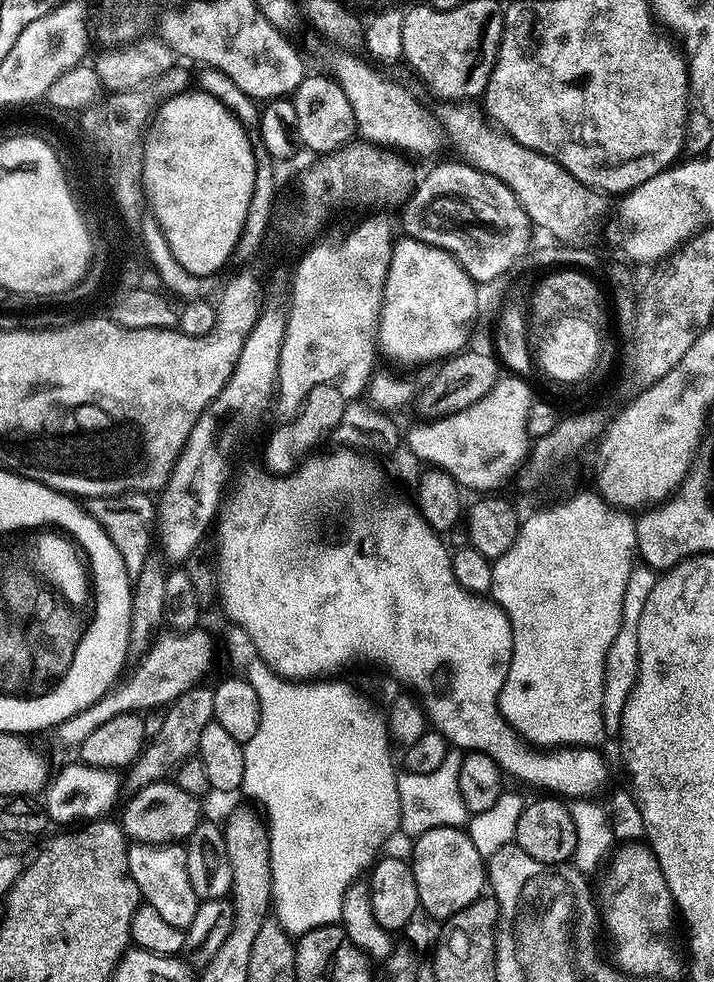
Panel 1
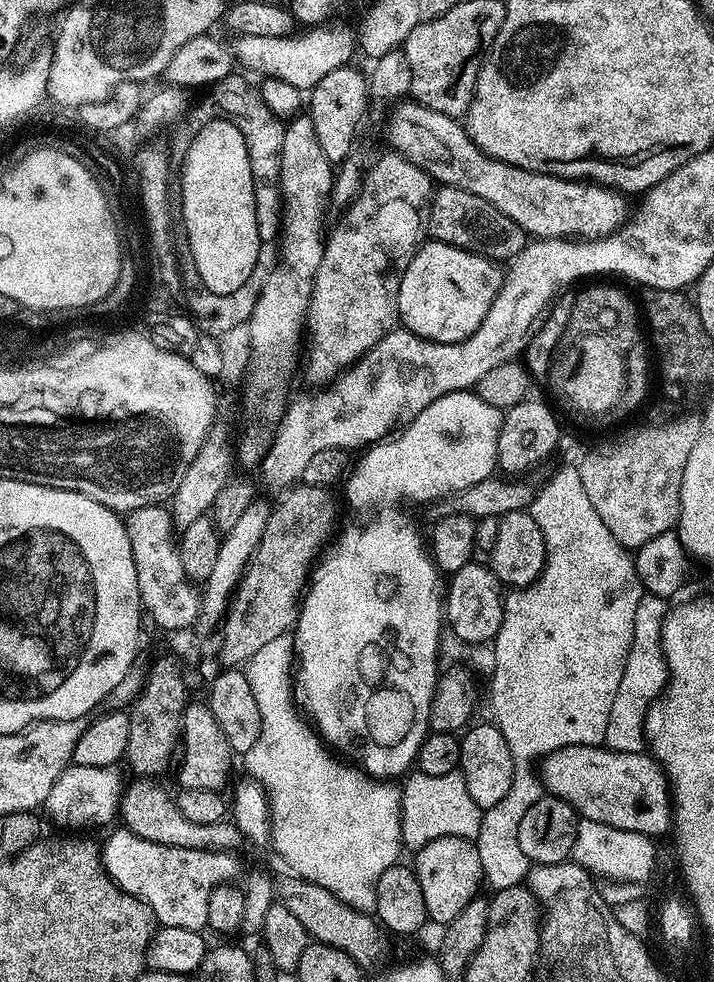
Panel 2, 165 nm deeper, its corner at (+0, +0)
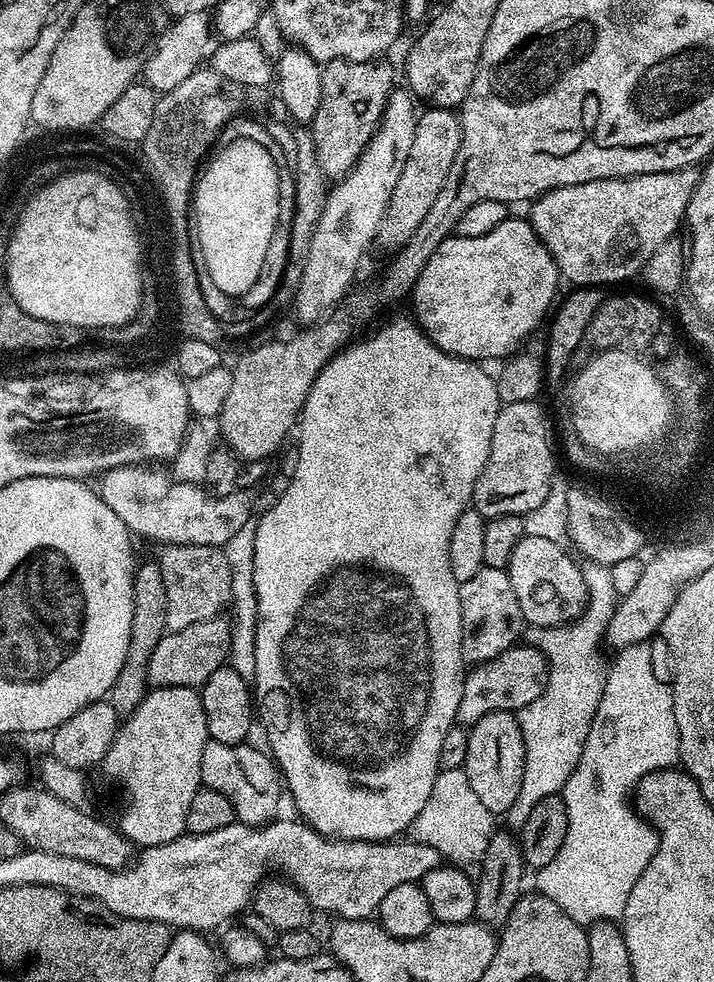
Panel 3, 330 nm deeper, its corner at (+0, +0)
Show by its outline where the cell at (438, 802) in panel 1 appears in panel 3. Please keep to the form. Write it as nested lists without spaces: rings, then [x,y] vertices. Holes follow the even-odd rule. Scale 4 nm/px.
[[[463,768],[441,770],[434,778],[434,790],[430,790],[426,806],[422,806],[422,810],[418,810],[418,818],[414,818],[410,836],[419,844],[434,846],[434,850],[438,850],[441,857],[453,865],[476,866],[486,854],[486,846],[490,846],[494,831],[492,820],[493,812],[482,806]]]

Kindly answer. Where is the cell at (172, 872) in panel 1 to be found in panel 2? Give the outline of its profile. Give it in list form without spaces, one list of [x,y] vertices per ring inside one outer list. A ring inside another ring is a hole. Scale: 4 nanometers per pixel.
[[[117,827],[117,832],[108,836],[108,841],[102,844],[102,861],[104,871],[123,892],[138,898],[143,904],[148,905],[152,915],[155,916],[157,925],[169,928],[182,926],[182,930],[194,930],[203,933],[208,928],[206,906],[210,906],[210,896],[216,888],[227,885],[236,876],[240,864],[235,860],[232,852],[211,852],[210,850],[194,850],[193,848],[179,848],[178,846],[162,846],[151,844],[138,838],[127,828]]]

